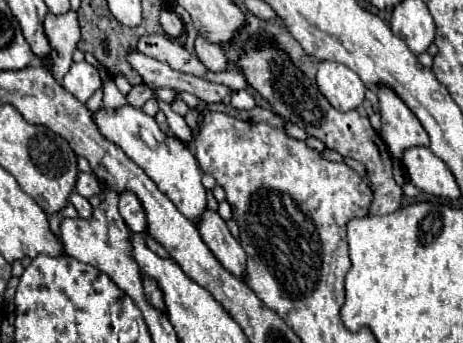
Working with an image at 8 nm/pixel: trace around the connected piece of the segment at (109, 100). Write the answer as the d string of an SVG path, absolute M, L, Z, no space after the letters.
M106 80L102 88L104 88L104 106L118 108L118 106L126 104L126 96L120 94L120 90L116 88L116 84L112 80Z

